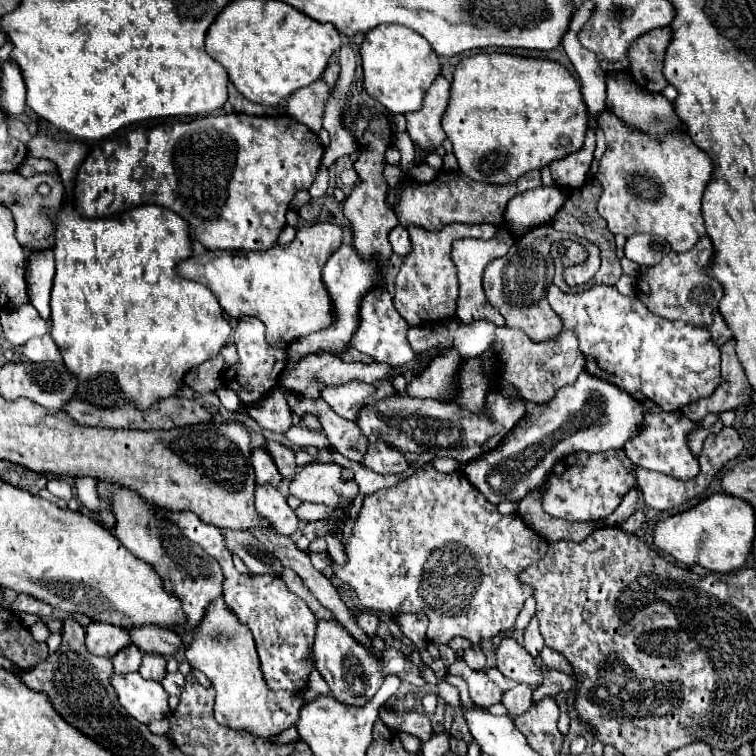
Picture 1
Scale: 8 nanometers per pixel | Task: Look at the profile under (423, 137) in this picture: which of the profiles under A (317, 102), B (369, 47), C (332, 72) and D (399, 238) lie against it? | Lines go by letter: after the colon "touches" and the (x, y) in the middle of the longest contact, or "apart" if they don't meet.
A: apart
B: touches (424, 95)
C: apart
D: apart

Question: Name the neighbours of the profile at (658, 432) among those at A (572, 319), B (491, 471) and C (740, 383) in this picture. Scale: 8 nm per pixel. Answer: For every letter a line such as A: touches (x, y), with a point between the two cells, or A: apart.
A: touches (660, 407)
B: touches (641, 428)
C: touches (687, 417)

